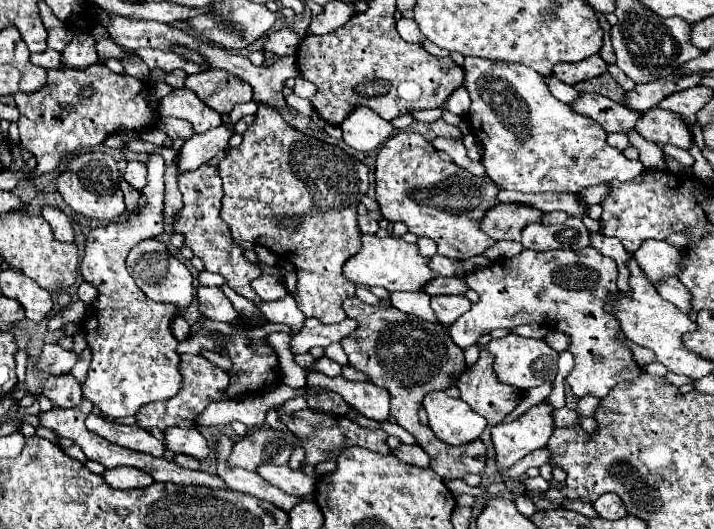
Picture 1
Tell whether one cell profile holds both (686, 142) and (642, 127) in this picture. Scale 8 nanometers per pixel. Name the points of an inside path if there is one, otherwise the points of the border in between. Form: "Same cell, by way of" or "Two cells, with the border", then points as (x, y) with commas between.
Same cell, by way of (670, 130)

